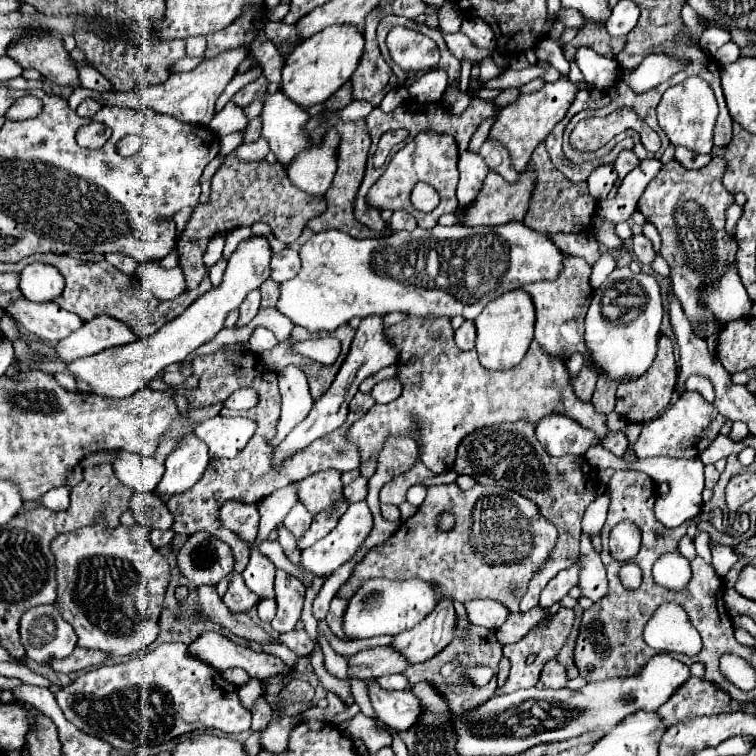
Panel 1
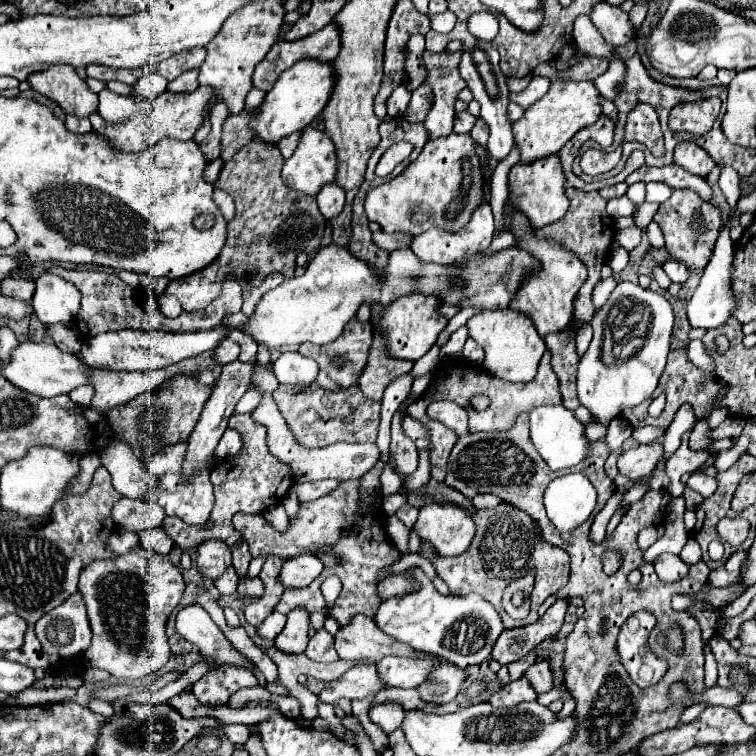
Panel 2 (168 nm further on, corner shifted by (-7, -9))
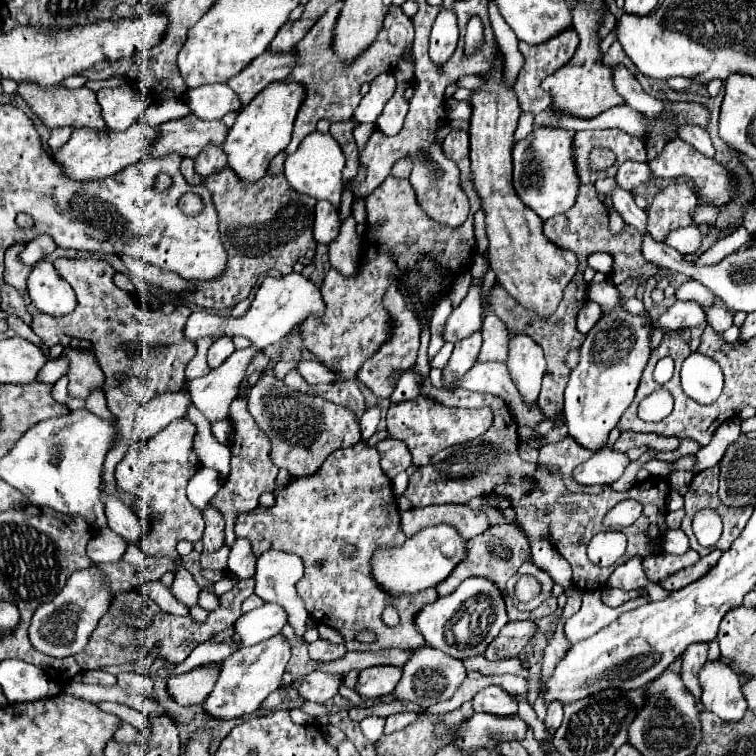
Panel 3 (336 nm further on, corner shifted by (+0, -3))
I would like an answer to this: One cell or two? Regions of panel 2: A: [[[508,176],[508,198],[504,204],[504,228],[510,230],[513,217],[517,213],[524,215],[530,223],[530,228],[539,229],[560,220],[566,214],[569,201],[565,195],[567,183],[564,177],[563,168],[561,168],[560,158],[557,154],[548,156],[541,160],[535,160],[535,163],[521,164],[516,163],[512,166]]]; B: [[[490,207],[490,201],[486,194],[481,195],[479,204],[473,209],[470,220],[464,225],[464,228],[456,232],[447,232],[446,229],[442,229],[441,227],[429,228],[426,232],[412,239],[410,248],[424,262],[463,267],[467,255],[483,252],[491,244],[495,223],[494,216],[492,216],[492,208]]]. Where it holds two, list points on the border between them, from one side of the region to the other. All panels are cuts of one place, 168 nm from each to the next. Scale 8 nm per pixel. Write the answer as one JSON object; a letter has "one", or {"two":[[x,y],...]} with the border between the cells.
{"A":"one","B":"one"}

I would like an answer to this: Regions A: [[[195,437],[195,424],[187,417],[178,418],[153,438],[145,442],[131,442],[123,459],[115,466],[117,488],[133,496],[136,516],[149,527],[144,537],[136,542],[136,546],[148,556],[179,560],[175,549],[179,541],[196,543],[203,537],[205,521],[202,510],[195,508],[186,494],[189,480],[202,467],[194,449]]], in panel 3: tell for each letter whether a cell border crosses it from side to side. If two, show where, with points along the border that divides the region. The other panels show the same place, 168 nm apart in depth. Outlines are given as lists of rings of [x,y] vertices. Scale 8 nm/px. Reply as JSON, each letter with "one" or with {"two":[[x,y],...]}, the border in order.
{"A":"one"}

